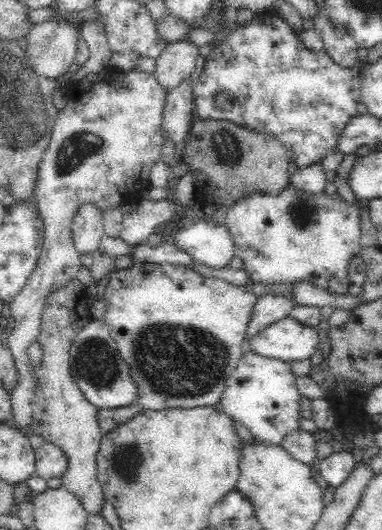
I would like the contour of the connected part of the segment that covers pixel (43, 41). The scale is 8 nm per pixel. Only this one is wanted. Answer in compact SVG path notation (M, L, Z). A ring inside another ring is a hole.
M65 19L47 21L33 25L30 32L27 33L26 53L29 62L37 74L47 78L57 78L69 70L69 66L76 60L78 55L78 34L79 23L69 23Z

